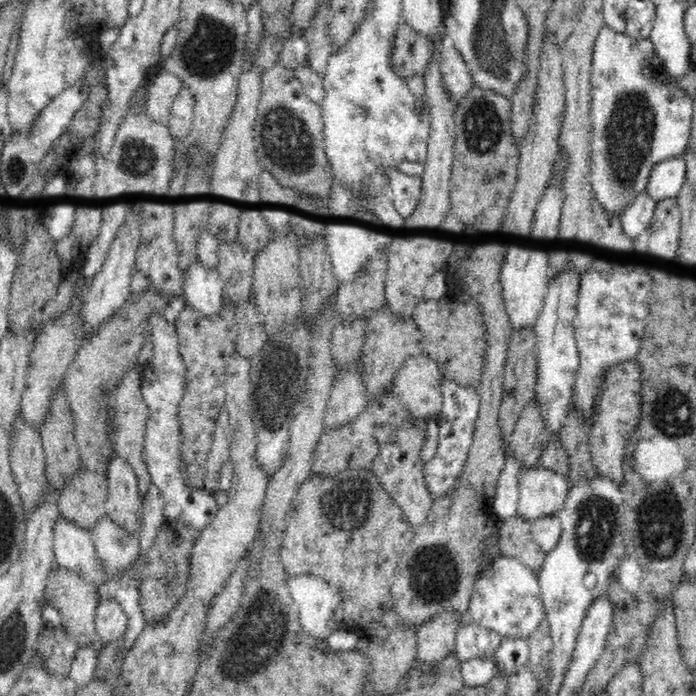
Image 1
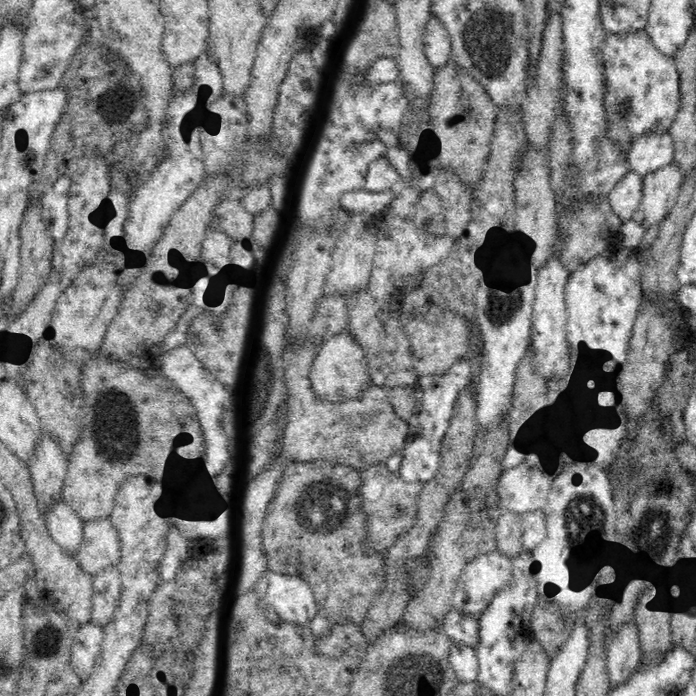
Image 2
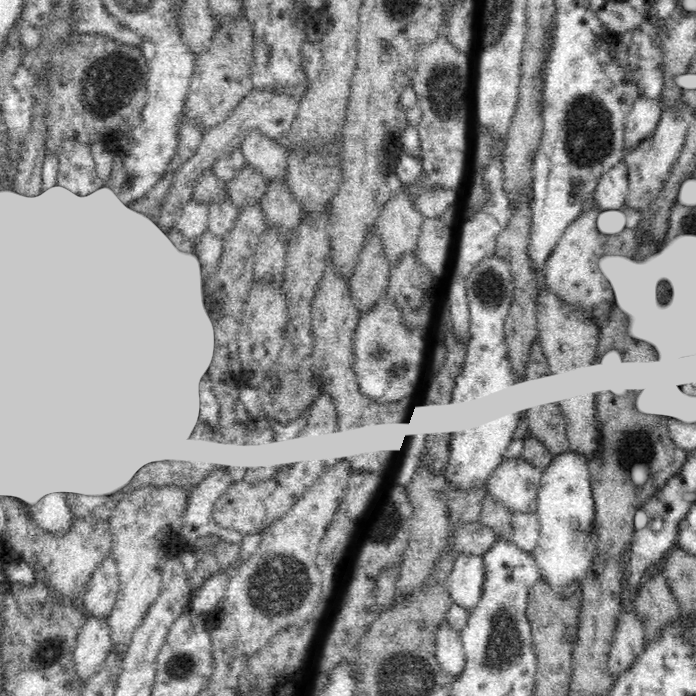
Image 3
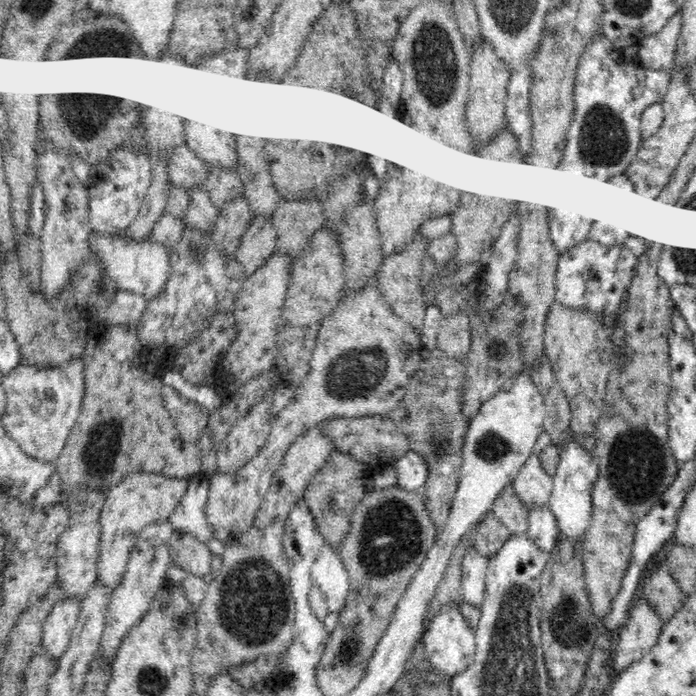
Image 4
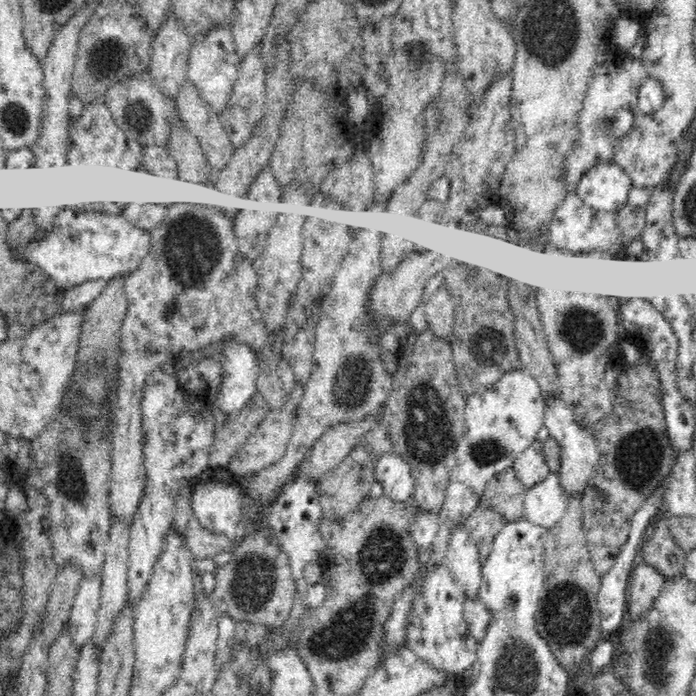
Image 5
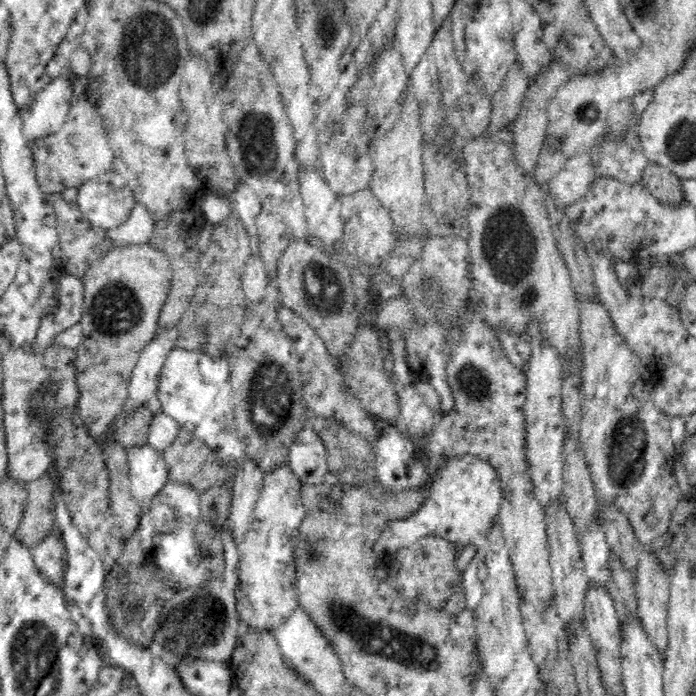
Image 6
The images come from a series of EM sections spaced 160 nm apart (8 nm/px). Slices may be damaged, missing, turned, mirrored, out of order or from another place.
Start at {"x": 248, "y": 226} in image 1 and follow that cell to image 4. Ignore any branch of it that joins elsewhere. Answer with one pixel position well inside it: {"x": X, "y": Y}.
{"x": 224, "y": 184}

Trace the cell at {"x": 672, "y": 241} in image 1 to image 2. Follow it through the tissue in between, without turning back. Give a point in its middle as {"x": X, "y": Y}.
{"x": 661, "y": 189}

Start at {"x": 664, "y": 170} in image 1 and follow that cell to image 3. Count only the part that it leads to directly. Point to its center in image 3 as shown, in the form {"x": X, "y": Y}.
{"x": 641, "y": 123}

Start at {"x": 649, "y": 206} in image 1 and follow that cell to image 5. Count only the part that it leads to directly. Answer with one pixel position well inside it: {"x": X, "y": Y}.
{"x": 607, "y": 187}

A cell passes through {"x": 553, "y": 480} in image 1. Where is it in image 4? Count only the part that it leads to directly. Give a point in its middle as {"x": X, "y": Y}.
{"x": 533, "y": 487}

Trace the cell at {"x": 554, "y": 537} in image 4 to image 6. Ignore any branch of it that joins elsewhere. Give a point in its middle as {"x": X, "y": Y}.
{"x": 147, "y": 474}

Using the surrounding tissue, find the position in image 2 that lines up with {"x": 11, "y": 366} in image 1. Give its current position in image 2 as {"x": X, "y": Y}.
{"x": 19, "y": 376}

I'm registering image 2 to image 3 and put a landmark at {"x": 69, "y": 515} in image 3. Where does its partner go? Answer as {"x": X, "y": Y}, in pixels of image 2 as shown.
{"x": 66, "y": 505}

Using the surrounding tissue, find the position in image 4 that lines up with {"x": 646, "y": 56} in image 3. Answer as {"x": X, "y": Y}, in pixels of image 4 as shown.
{"x": 659, "y": 72}

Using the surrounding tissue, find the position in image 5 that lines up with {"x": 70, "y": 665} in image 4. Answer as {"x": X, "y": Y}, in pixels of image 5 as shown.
{"x": 90, "y": 674}

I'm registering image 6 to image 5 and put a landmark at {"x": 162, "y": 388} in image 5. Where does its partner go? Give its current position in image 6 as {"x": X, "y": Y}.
{"x": 532, "y": 380}

